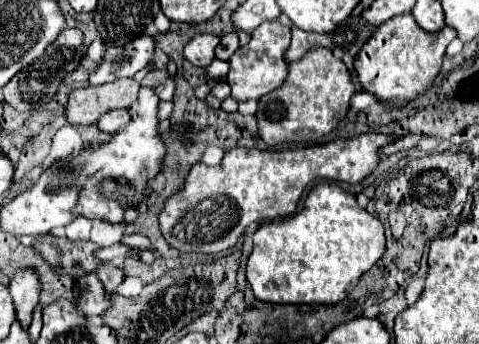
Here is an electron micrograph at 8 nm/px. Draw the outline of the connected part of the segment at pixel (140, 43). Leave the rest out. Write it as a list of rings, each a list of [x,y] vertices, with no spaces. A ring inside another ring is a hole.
[[[139,35],[123,47],[107,47],[101,63],[91,69],[89,83],[103,85],[119,77],[133,77],[141,71],[155,51],[155,39],[149,35]]]

